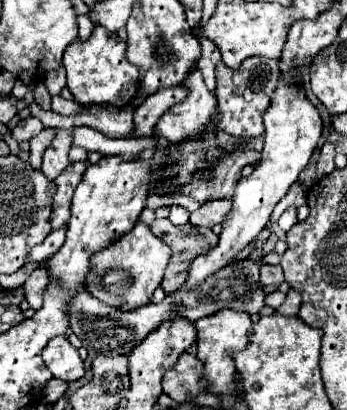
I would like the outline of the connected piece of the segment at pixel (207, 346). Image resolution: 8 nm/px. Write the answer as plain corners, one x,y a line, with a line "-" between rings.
220,310
212,316
196,320
194,326
196,326
196,346
198,346
196,356
204,362
204,376
210,382
210,390
214,394
224,394
224,392
236,394
234,390
234,374
236,374
234,354
248,346
248,332
252,326
250,316
238,310

